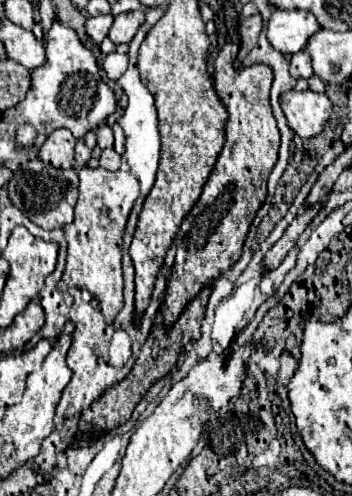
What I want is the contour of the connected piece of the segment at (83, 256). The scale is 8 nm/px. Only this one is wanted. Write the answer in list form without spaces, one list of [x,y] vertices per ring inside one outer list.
[[[84,167],[78,173],[80,177],[80,195],[76,205],[76,217],[70,225],[64,227],[64,235],[68,241],[68,257],[66,269],[58,283],[60,291],[68,291],[70,287],[90,291],[106,317],[106,323],[112,325],[114,317],[122,309],[122,237],[128,215],[140,197],[138,179],[130,171],[108,171],[104,167]]]

